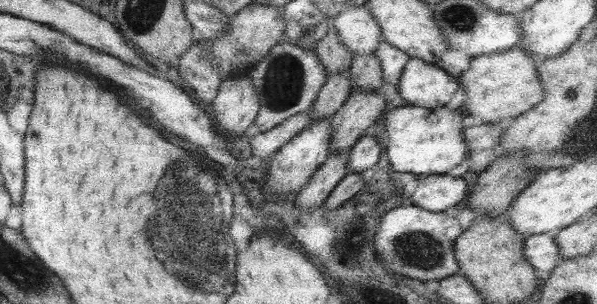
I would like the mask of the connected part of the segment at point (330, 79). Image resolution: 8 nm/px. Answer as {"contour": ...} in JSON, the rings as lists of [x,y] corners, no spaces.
{"contour":[[[327,19],[326,35],[316,41],[314,55],[320,59],[326,80],[316,94],[316,98],[310,104],[310,118],[306,126],[318,121],[318,119],[329,118],[333,115],[351,93],[350,75],[348,68],[352,60],[352,53],[342,47],[340,39],[336,39],[336,31],[331,19]]]}

